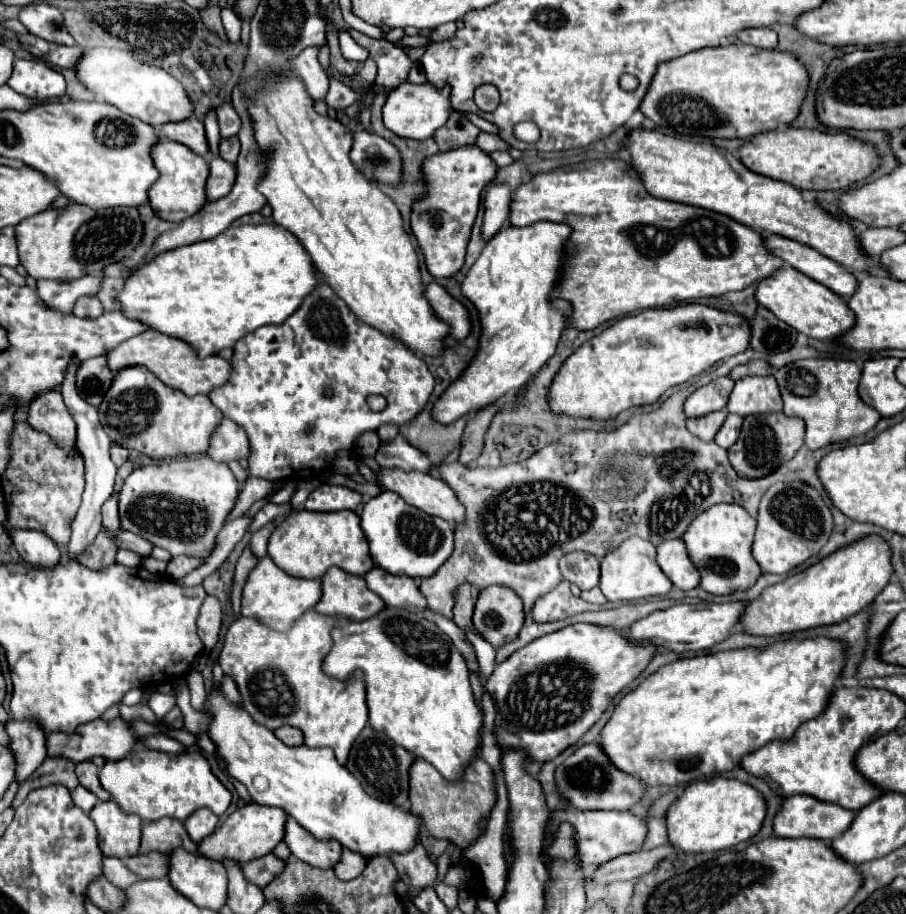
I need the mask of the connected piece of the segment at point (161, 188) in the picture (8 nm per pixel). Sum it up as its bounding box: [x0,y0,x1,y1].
[149,139,207,223]

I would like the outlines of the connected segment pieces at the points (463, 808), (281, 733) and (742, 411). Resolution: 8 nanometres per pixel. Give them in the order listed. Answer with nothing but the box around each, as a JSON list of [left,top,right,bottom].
[[409,757,497,851],[275,727,303,747],[727,377,783,417]]

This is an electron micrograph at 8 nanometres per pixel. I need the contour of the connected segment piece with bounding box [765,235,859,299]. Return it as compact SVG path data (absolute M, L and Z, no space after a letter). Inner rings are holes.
M767 235L765 247L777 257L781 257L787 265L795 267L803 275L829 287L833 293L845 299L849 299L857 291L859 279L851 271L847 271L837 261L831 261L829 257L821 255L817 249L809 245L803 245L779 235Z

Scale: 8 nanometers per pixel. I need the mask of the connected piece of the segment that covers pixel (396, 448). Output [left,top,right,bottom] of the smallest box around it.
[375,435,431,473]

